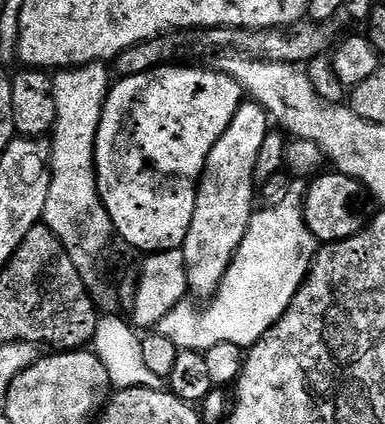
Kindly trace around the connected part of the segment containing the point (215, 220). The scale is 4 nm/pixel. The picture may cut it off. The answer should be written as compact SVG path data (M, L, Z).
M243 102L231 118L227 130L223 130L219 142L215 142L211 154L205 159L205 169L201 172L197 186L195 214L191 218L191 226L183 245L188 291L193 296L212 297L227 266L233 261L239 242L243 242L243 234L247 234L247 226L255 211L255 158L259 158L259 146L263 146L263 138L267 138L270 130L269 113L260 104Z

